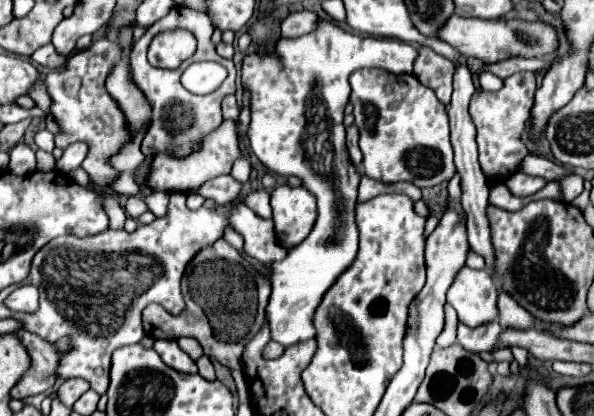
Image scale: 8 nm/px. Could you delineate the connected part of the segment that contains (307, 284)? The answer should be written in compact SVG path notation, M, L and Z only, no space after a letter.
M318 18L318 24L316 24L316 28L310 34L300 36L300 38L280 38L276 42L276 54L262 56L258 52L252 52L252 54L246 54L244 60L242 60L242 86L246 86L248 92L250 92L250 126L248 126L248 146L250 146L250 152L254 152L256 158L268 170L272 170L272 172L276 172L280 176L298 176L298 178L302 178L304 186L318 198L318 218L316 218L316 224L314 224L312 232L308 234L308 238L302 240L302 244L298 244L296 248L292 248L290 254L282 262L274 262L272 264L272 274L270 274L272 294L270 294L270 302L266 306L266 322L270 326L272 340L278 342L278 344L282 344L282 346L292 346L292 344L298 344L298 342L314 338L314 326L310 324L310 316L314 314L314 308L318 308L320 298L326 292L326 288L330 288L330 284L334 284L334 280L338 278L338 274L342 274L348 268L348 264L352 264L352 260L354 260L354 256L358 252L358 232L356 232L356 224L354 224L354 208L356 208L356 194L358 194L358 172L356 172L356 168L350 162L350 156L348 156L348 150L346 150L346 128L342 124L342 120L344 120L344 108L346 108L346 102L348 102L348 96L350 96L348 78L350 78L352 72L356 72L360 68L377 68L388 70L388 72L392 72L393 74L411 74L414 70L416 56L418 56L418 50L412 44L406 44L406 42L400 42L400 40L388 40L388 38L372 38L372 36L350 34L350 32L342 30L340 26L336 26L334 22Z

